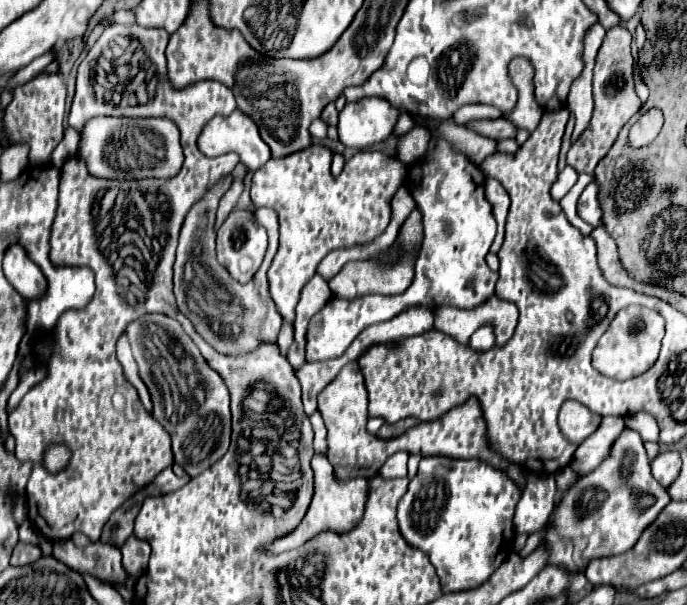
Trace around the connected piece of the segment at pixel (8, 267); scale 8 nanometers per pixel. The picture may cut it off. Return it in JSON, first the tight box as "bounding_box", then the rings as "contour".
{"bounding_box":[3,245,47,303],"contour":[[[13,245],[7,249],[3,259],[3,271],[7,281],[27,303],[45,295],[47,281],[41,269],[27,257],[21,245]]]}

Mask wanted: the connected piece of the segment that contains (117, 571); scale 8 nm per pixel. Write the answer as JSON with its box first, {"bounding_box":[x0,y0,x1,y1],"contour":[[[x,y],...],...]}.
{"bounding_box":[53,539,133,589],"contour":[[[71,539],[57,541],[53,545],[53,557],[79,573],[89,573],[109,583],[123,583],[127,589],[133,589],[133,581],[127,579],[127,573],[121,565],[121,551],[113,545],[89,543],[87,547],[79,549]]]}

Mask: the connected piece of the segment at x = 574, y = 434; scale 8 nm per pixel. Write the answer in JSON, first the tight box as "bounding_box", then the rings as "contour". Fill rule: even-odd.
{"bounding_box":[559,401,601,443],"contour":[[[565,401],[559,413],[559,427],[563,435],[573,443],[582,443],[582,438],[587,438],[593,433],[601,423],[599,415],[593,415],[583,407],[581,403],[575,401]]]}

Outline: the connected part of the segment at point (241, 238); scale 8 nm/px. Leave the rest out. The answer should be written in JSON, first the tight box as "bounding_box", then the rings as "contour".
{"bounding_box":[217,209,267,281],"contour":[[[233,209],[223,225],[217,229],[217,259],[237,281],[249,281],[259,269],[267,251],[267,231],[255,223],[255,217],[247,209]]]}

